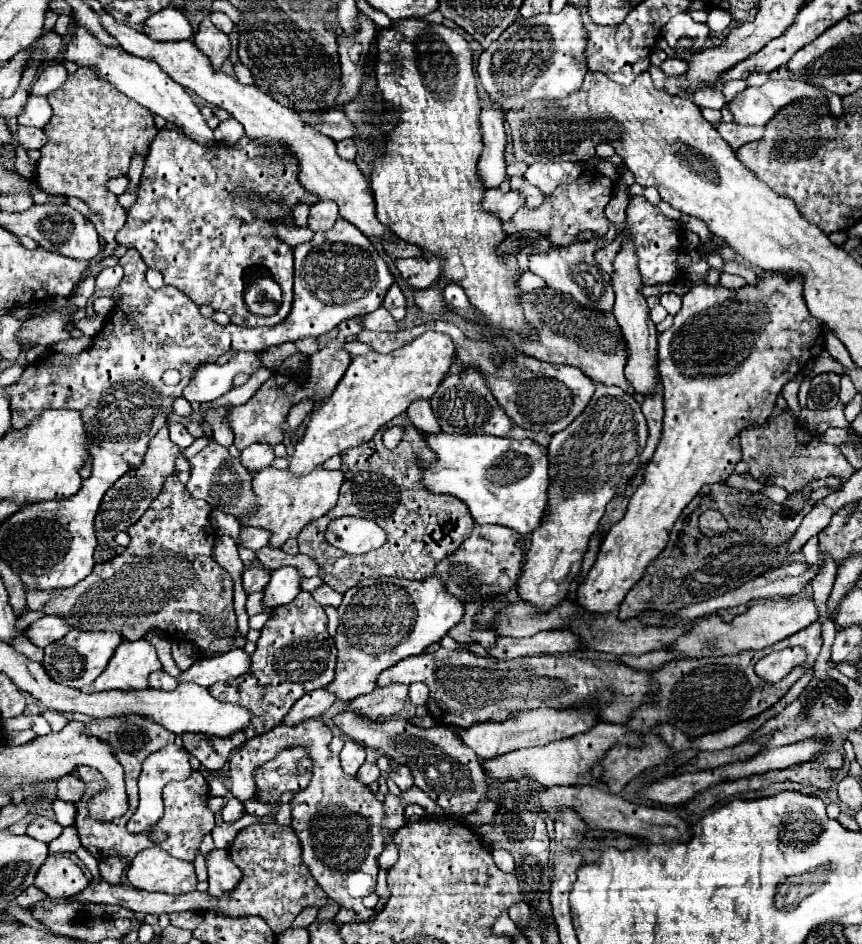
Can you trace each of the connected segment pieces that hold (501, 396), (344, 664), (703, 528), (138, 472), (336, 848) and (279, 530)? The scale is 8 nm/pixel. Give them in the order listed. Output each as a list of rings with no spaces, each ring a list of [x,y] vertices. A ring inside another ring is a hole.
[[[432,321],[432,323],[420,325],[420,327],[402,329],[396,333],[360,331],[356,335],[356,341],[370,345],[376,353],[390,353],[390,351],[400,349],[406,343],[414,341],[418,335],[422,335],[422,331],[440,331],[440,333],[450,335],[450,339],[454,341],[454,361],[458,365],[462,365],[462,369],[468,369],[472,365],[482,373],[488,389],[494,393],[496,401],[502,405],[506,415],[518,427],[532,429],[532,431],[548,431],[554,435],[554,433],[566,429],[584,411],[590,397],[594,395],[596,385],[580,369],[570,367],[570,365],[550,365],[544,361],[530,359],[524,353],[518,353],[518,359],[506,361],[502,367],[496,367],[490,361],[490,353],[492,353],[490,343],[468,339],[456,325],[452,325],[448,321]]]
[[[440,577],[426,581],[394,583],[388,597],[384,597],[384,579],[366,579],[344,593],[340,625],[336,631],[338,663],[336,677],[326,689],[334,689],[340,701],[352,701],[376,689],[378,673],[390,669],[406,657],[424,653],[432,643],[438,643],[464,617],[464,605],[454,595],[448,595]]]
[[[704,511],[698,521],[698,529],[702,535],[722,535],[728,529],[728,523],[720,511]]]
[[[160,429],[160,433],[150,441],[144,463],[138,469],[132,469],[130,473],[120,477],[120,481],[106,491],[106,497],[102,499],[102,505],[98,509],[98,517],[94,519],[94,529],[100,543],[114,543],[118,531],[128,531],[144,515],[154,497],[160,493],[166,477],[176,473],[174,459],[178,453],[180,449],[170,441],[168,429]]]
[[[312,719],[304,721],[298,727],[278,725],[272,731],[246,741],[230,759],[232,795],[240,801],[254,799],[254,769],[264,761],[276,757],[286,747],[306,747],[314,761],[314,777],[308,789],[298,791],[290,801],[294,817],[292,829],[302,841],[302,861],[308,865],[312,877],[332,901],[336,901],[340,907],[352,909],[362,923],[370,923],[374,921],[376,913],[366,909],[362,905],[362,899],[376,889],[378,857],[384,851],[380,827],[384,819],[384,807],[368,791],[366,785],[342,771],[338,755],[328,749],[330,739],[332,731],[326,727],[326,723]]]
[[[266,467],[258,471],[252,479],[252,489],[258,501],[258,509],[250,513],[250,517],[242,517],[240,525],[246,527],[262,527],[270,531],[270,545],[272,549],[278,549],[286,543],[290,537],[298,537],[302,527],[324,513],[328,513],[336,501],[338,501],[338,491],[342,485],[342,473],[340,471],[326,471],[322,467],[314,469],[312,473],[304,477],[294,477],[286,469],[274,469]]]

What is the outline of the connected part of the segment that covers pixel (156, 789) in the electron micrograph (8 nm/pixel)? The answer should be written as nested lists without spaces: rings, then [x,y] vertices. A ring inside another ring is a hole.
[[[176,743],[166,745],[164,749],[152,753],[150,757],[146,757],[146,761],[142,765],[140,781],[138,781],[140,807],[134,813],[134,817],[128,821],[128,831],[132,831],[132,833],[142,833],[142,831],[148,833],[164,813],[164,807],[162,807],[162,789],[164,789],[164,785],[168,785],[170,781],[182,781],[182,779],[190,777],[190,773],[192,773],[192,767],[190,767],[190,761],[188,761],[188,753],[186,753],[186,749],[178,747]]]

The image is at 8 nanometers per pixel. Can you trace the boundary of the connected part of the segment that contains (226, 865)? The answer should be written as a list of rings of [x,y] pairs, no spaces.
[[[216,849],[206,857],[208,865],[208,891],[210,897],[222,897],[228,891],[232,891],[238,885],[238,879],[242,879],[240,867],[232,861],[230,853],[226,849]]]

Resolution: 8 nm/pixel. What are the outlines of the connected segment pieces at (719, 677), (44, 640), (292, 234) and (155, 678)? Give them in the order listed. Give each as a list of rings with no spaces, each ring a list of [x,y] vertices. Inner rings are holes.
[[[820,621],[808,625],[806,629],[798,631],[796,635],[780,641],[774,647],[762,649],[762,651],[746,651],[740,655],[732,657],[704,657],[704,659],[682,659],[682,661],[670,661],[666,663],[660,671],[652,673],[654,683],[658,681],[660,685],[660,695],[658,695],[658,709],[652,707],[652,711],[644,711],[644,705],[634,711],[628,727],[638,731],[638,733],[648,733],[650,727],[658,723],[672,723],[678,729],[682,729],[688,737],[700,737],[704,733],[714,733],[720,729],[726,729],[734,723],[748,721],[750,717],[756,717],[758,713],[764,713],[770,705],[778,703],[786,691],[806,673],[822,647],[822,635],[820,635]],[[798,645],[806,649],[808,659],[806,667],[796,667],[786,679],[782,679],[778,685],[768,687],[756,673],[754,673],[754,663],[768,655],[768,651],[784,649]]]
[[[44,615],[42,619],[34,621],[34,623],[26,629],[26,637],[28,637],[36,647],[46,647],[46,645],[50,645],[52,641],[62,639],[68,631],[70,631],[70,625],[68,625],[62,617]]]
[[[280,225],[278,231],[276,231],[276,235],[284,243],[288,243],[290,247],[296,247],[300,243],[306,243],[306,241],[310,241],[314,237],[314,233],[308,227],[286,227],[286,225]]]
[[[154,671],[150,673],[148,677],[150,681],[150,689],[162,689],[162,691],[170,691],[170,689],[176,689],[176,679],[170,677],[166,671]]]

